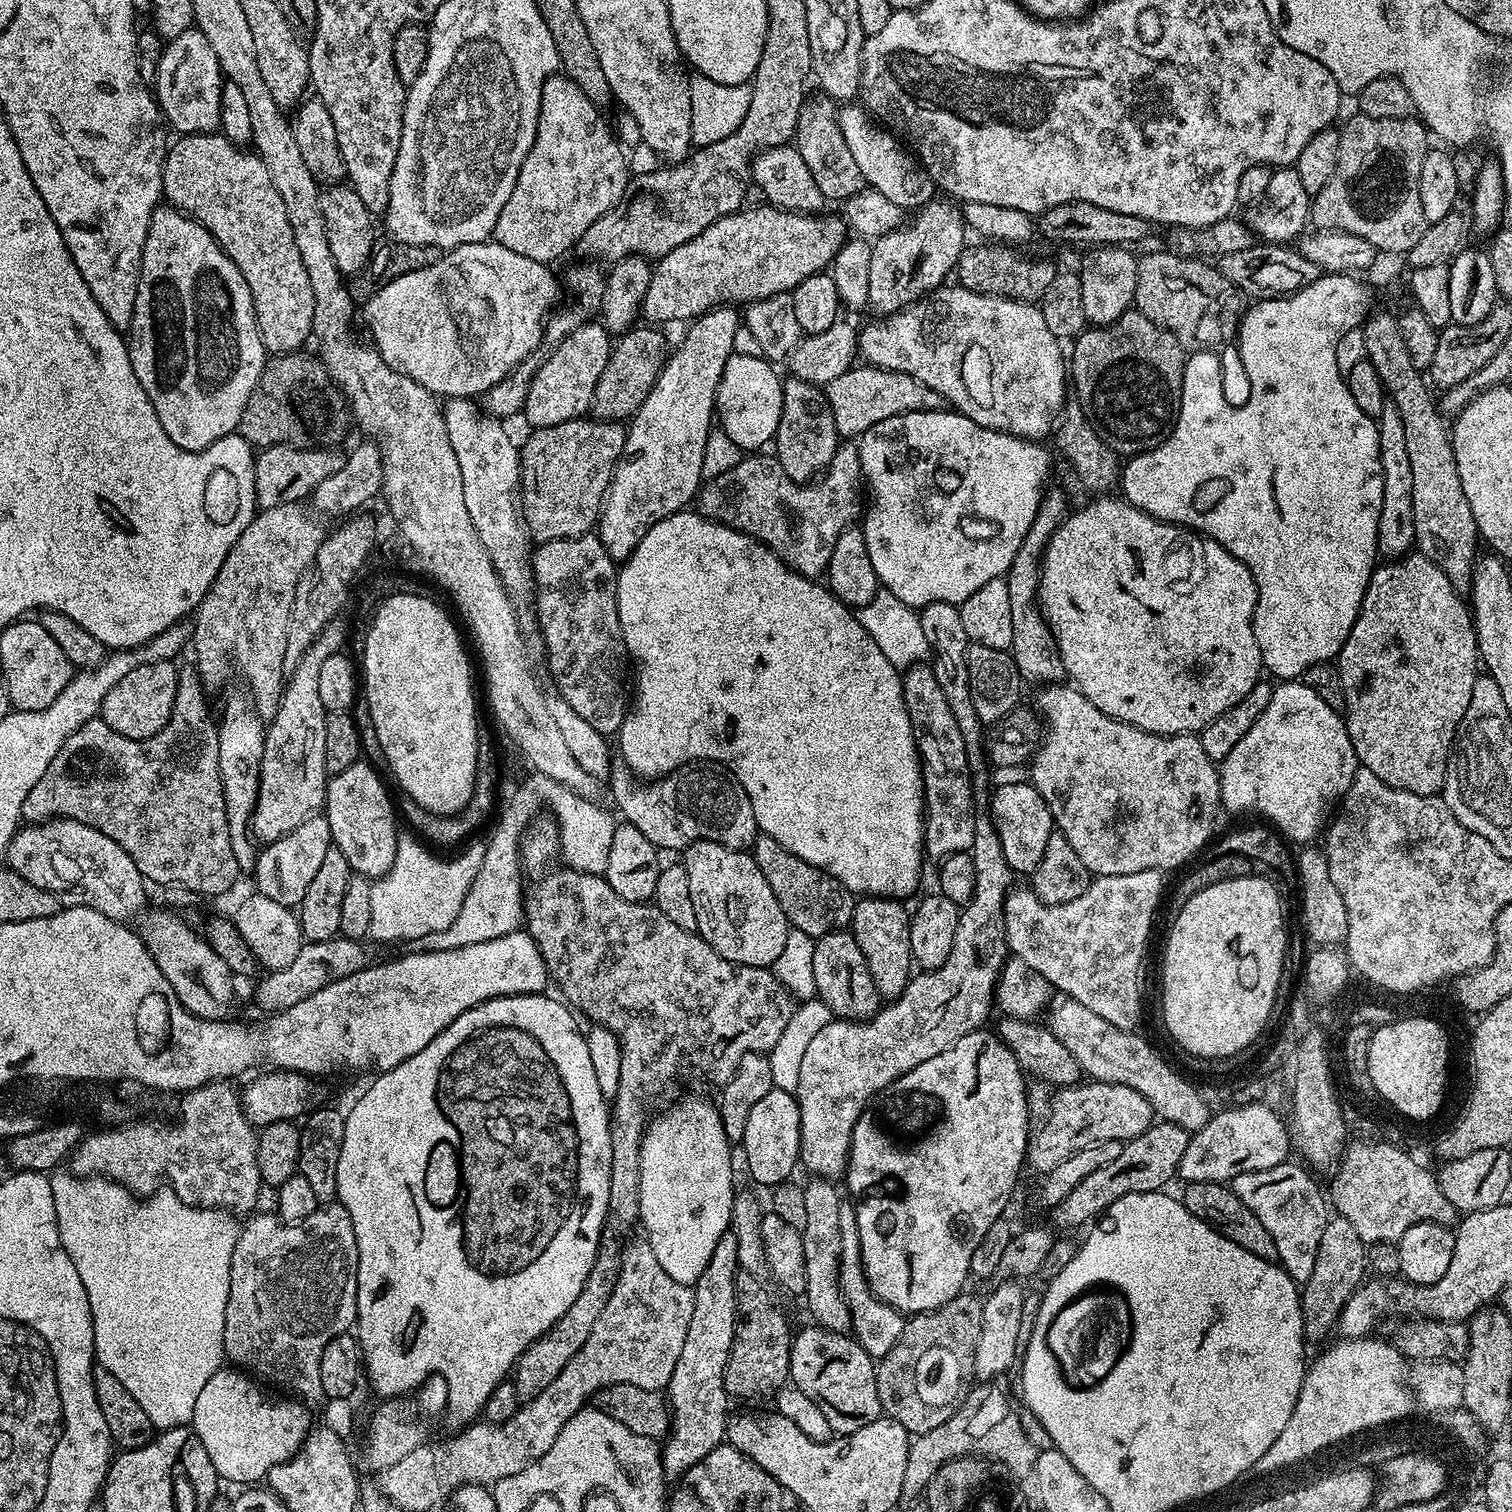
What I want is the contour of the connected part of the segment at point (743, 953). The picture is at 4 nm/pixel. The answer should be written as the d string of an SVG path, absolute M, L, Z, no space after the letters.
M695 840L683 849L682 856L686 878L690 878L690 899L694 901L694 918L698 918L696 932L699 936L730 962L771 969L786 945L790 925L786 914L782 914L782 906L778 906L778 898L774 898L774 890L770 890L770 882L766 882L766 874L762 874L755 858L747 851L727 848L709 840Z

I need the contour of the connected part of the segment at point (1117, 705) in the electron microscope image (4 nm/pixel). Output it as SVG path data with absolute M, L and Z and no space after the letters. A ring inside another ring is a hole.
M1100 494L1092 498L1085 508L1080 508L1077 512L1076 509L1069 511L1044 548L1040 562L1038 599L1044 621L1048 623L1052 637L1056 639L1067 679L1085 698L1094 702L1094 706L1098 706L1102 714L1115 720L1133 724L1159 736L1199 734L1210 721L1218 718L1218 714L1230 710L1234 702L1242 702L1242 698L1246 698L1246 694L1250 694L1250 690L1254 690L1254 686L1261 683L1260 651L1252 629L1252 615L1256 609L1256 583L1250 570L1218 542L1201 536L1191 528L1181 528L1178 524L1165 524L1162 520L1155 520L1153 516L1123 498L1115 500L1112 494Z

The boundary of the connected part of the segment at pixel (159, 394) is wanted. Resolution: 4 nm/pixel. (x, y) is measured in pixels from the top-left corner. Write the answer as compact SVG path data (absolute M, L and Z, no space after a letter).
M158 206L150 218L130 335L126 343L134 374L138 374L142 390L154 402L158 422L170 434L174 446L200 452L239 429L242 410L246 410L246 402L266 363L250 286L246 286L238 266L220 249L220 243L179 208Z

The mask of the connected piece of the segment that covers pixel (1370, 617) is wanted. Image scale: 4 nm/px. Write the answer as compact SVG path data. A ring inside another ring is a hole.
M1419 550L1401 556L1399 560L1381 563L1372 571L1366 594L1362 598L1362 606L1358 610L1358 618L1346 638L1338 657L1340 681L1344 687L1344 707L1350 742L1354 746L1359 767L1370 770L1370 774L1378 774L1382 782L1398 790L1406 790L1419 796L1435 796L1444 787L1444 779L1448 773L1448 757L1456 739L1456 728L1462 722L1466 710L1470 706L1470 698L1474 694L1474 682L1481 663L1480 650L1476 646L1476 626L1472 623L1472 613L1465 597L1446 578L1442 569L1430 558L1426 558Z

